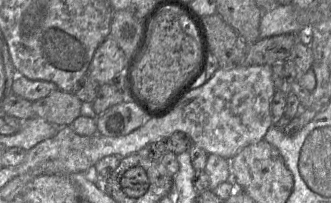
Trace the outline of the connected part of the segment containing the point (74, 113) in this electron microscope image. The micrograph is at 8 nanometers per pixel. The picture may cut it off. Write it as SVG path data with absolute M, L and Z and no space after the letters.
M58 89L33 102L32 107L34 116L55 126L69 127L81 115L81 105L81 100L74 93Z

